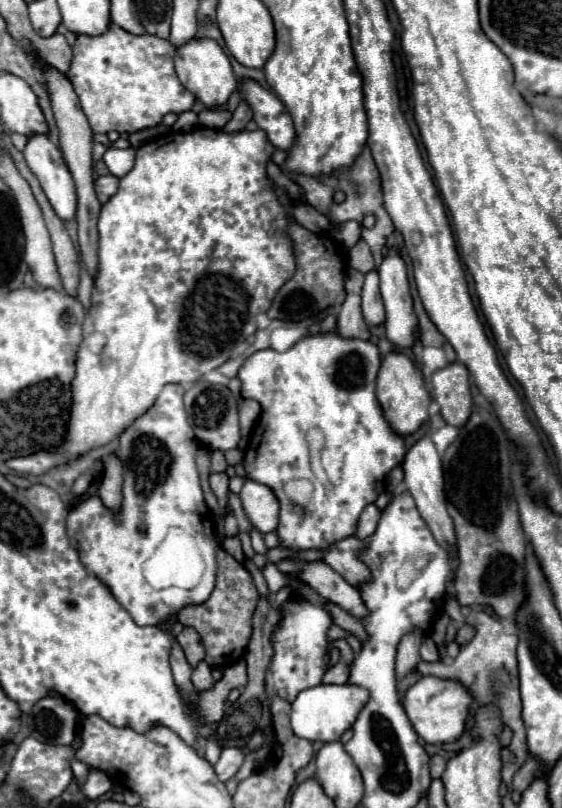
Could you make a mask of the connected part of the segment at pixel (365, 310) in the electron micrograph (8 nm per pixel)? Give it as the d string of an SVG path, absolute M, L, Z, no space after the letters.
M368 272L362 290L362 314L368 326L380 326L384 322L384 304L378 290L378 272Z

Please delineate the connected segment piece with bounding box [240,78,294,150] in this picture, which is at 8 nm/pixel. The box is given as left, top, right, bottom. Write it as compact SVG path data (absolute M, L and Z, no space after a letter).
M242 78L240 94L248 106L252 106L254 122L260 130L266 132L272 146L288 150L294 142L294 124L286 106L278 100L276 94L262 88L256 80Z

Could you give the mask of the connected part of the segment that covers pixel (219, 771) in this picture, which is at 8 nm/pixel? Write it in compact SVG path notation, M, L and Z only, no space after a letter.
M222 748L220 760L214 764L216 776L218 776L222 782L230 780L230 778L238 772L242 760L244 760L244 752L242 752L242 750L238 750L238 748Z

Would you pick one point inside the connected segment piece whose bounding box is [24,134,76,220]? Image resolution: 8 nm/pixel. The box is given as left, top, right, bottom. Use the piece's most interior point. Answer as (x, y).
(43, 158)

